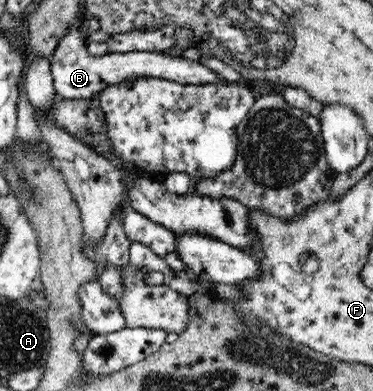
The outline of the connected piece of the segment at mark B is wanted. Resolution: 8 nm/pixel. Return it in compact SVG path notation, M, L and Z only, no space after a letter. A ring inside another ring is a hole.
M73 25L64 34L58 48L54 50L50 58L51 75L57 96L66 100L89 100L106 90L112 84L136 80L136 78L163 78L173 80L178 84L228 84L224 78L218 78L217 74L202 63L189 61L179 56L171 56L160 52L112 52L104 56L92 56L87 49L86 39L82 38L78 29Z

